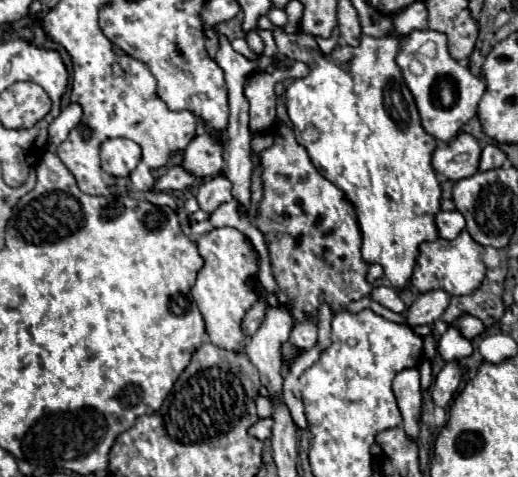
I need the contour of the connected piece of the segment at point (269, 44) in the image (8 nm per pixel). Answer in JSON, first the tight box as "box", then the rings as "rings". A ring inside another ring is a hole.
{"box":[257,30,277,57],"rings":[[[257,30],[261,38],[263,39],[264,42],[264,51],[263,55],[271,57],[275,55],[277,51],[277,46],[275,44],[274,38],[270,31],[268,30]]]}

